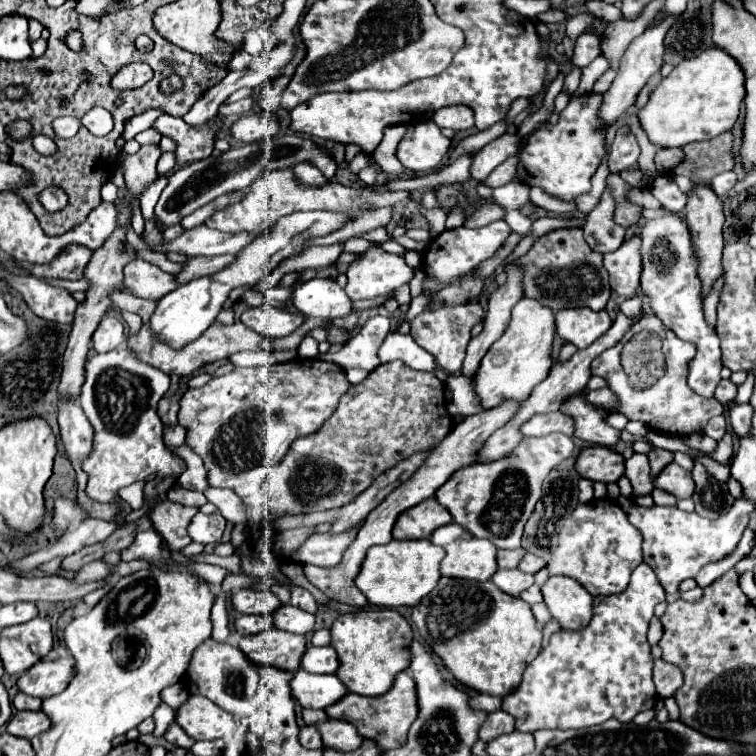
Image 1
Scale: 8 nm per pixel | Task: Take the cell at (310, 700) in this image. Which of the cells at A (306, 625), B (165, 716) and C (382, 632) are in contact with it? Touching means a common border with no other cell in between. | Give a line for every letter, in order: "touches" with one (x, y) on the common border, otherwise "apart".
A: apart
B: apart
C: touches (342, 682)

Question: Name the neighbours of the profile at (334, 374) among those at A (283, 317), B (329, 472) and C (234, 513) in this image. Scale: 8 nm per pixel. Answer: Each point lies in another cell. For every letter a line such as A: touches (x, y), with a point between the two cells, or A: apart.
A: apart
B: touches (316, 430)
C: touches (220, 487)

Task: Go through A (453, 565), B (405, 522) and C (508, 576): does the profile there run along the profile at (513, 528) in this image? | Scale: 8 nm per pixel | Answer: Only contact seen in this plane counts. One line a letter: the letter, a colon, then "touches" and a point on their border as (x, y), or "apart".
A: touches (475, 535)
B: touches (444, 507)
C: apart

